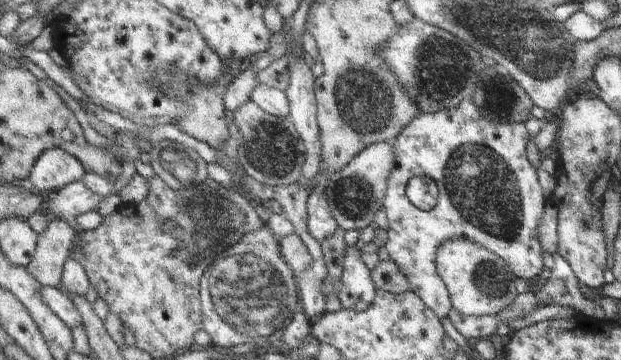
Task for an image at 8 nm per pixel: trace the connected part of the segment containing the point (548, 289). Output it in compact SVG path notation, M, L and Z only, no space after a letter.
M557 253L552 256L553 266L549 269L549 278L544 275L545 284L537 292L534 292L535 298L543 305L569 306L589 318L605 321L603 309L596 302L583 297L579 292L577 286L580 283L567 262Z

